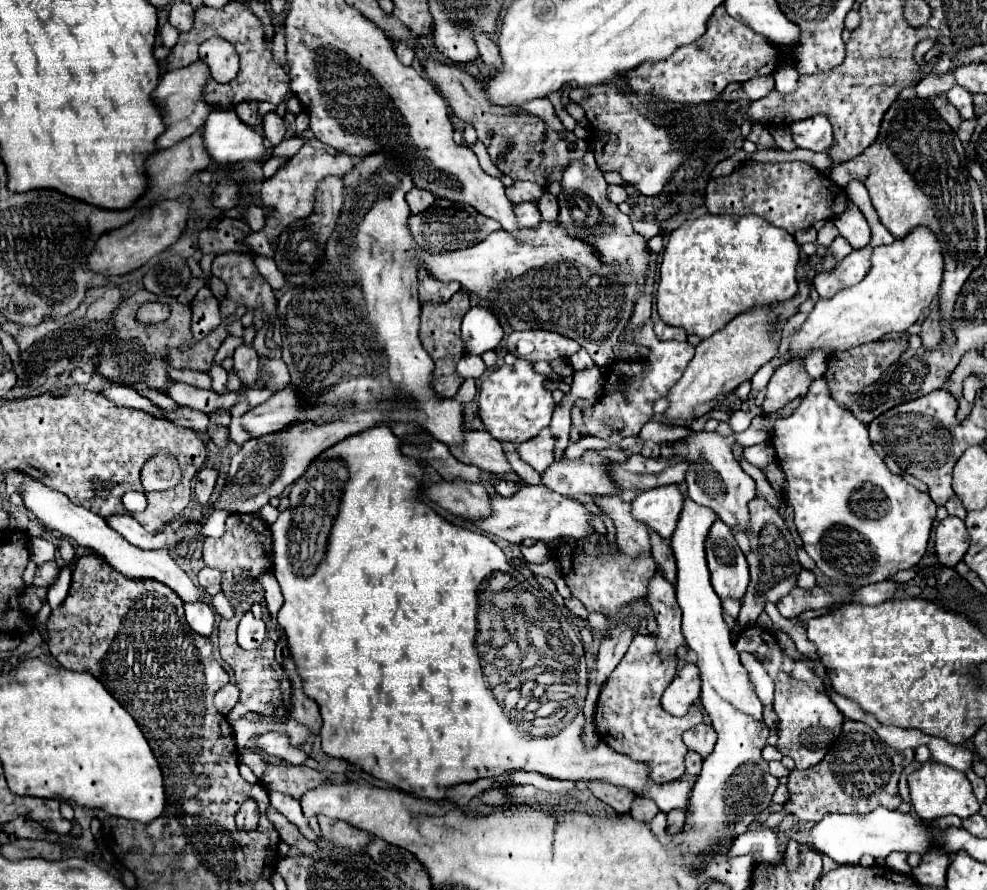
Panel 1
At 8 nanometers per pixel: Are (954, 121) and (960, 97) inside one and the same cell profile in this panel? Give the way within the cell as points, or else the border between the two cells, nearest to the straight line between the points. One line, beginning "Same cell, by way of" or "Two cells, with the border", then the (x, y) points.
Two cells, with the border (943, 95), (946, 97), (946, 100), (948, 100), (948, 102), (952, 104), (952, 106), (955, 106), (959, 110), (959, 115), (961, 115), (963, 120)

